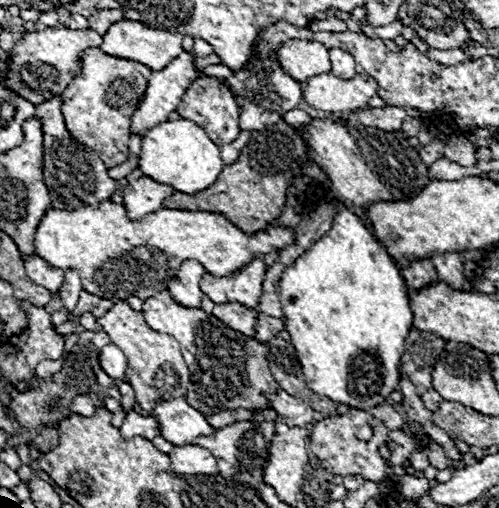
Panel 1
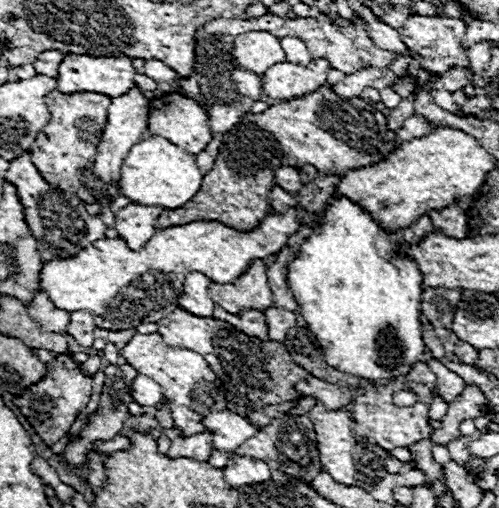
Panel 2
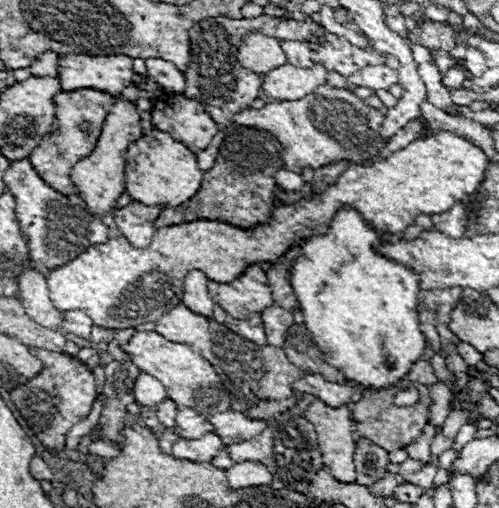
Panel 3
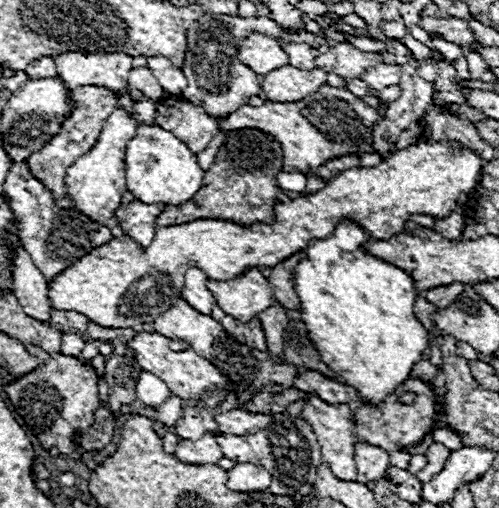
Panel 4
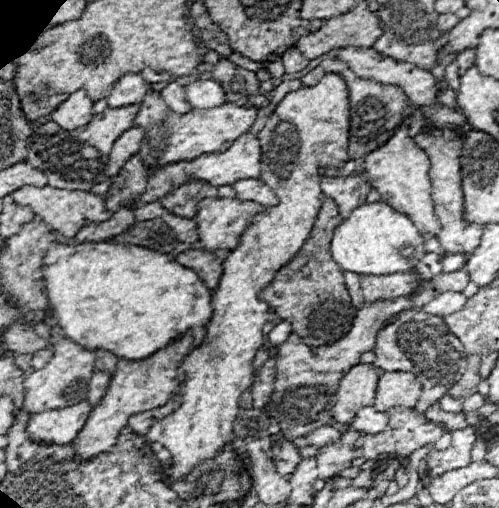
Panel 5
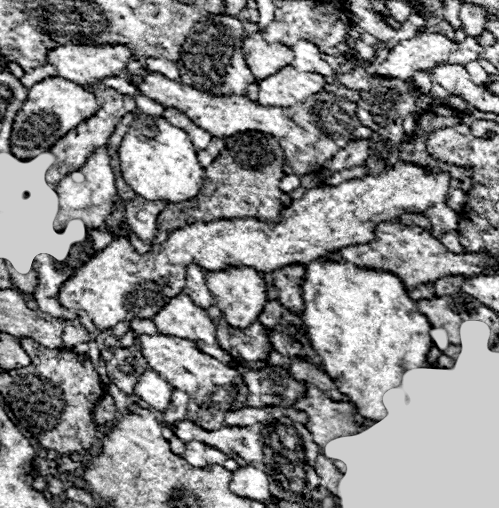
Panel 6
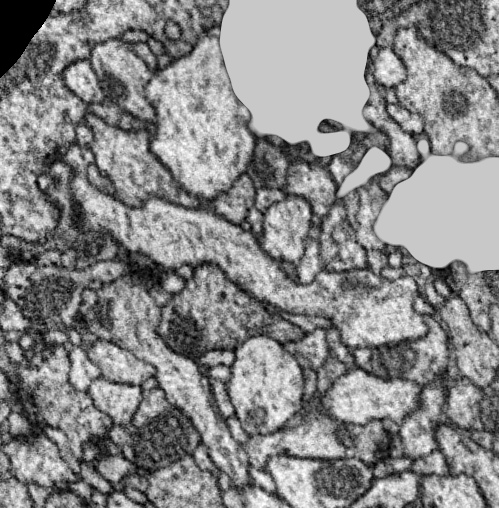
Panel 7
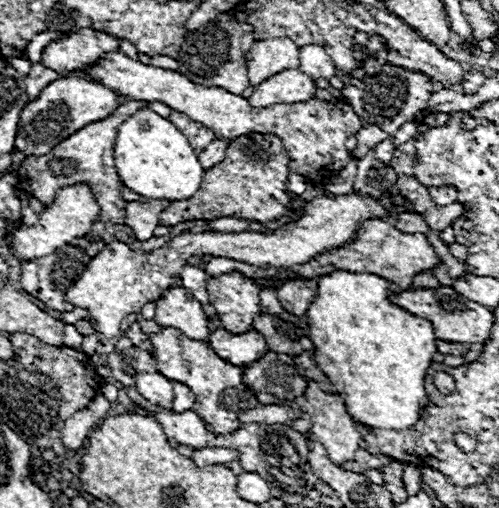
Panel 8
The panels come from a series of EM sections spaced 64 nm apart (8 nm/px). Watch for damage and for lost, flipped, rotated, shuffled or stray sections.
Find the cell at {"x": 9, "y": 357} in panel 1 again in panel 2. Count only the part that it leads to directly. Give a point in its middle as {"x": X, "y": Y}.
{"x": 51, "y": 407}

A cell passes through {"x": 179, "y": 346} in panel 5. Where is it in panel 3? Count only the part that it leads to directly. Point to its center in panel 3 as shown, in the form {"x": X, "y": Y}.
{"x": 483, "y": 263}

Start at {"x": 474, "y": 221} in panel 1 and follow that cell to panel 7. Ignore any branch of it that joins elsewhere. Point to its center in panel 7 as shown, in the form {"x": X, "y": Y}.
{"x": 369, "y": 310}

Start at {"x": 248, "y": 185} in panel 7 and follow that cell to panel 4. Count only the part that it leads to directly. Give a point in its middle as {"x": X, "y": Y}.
{"x": 281, "y": 279}

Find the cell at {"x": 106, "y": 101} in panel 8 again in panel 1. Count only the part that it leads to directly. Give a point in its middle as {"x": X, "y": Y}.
{"x": 43, "y": 64}

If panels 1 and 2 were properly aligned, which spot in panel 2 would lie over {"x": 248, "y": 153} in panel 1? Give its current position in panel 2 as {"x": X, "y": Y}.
{"x": 224, "y": 156}

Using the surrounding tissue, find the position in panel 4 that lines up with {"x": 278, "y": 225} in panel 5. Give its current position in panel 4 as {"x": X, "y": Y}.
{"x": 209, "y": 250}

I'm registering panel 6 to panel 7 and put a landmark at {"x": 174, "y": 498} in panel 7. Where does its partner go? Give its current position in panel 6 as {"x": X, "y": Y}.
{"x": 162, "y": 14}

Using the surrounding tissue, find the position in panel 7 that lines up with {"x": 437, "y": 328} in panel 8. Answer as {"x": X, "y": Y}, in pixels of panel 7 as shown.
{"x": 145, "y": 82}

